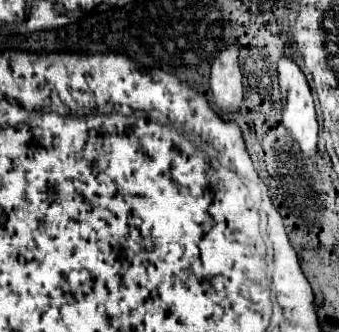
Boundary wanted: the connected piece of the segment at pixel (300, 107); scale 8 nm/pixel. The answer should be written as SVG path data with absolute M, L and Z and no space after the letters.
M287 55L277 61L279 87L283 93L283 123L291 137L299 143L305 155L313 155L317 149L317 117L311 97L311 87L301 67Z

